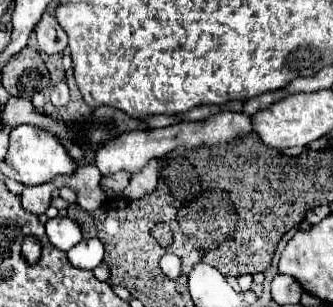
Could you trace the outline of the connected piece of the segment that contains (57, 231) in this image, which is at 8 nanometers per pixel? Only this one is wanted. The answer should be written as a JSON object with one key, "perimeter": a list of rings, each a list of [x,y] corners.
{"perimeter":[[[54,217],[46,223],[46,235],[50,243],[62,251],[68,251],[82,239],[80,227],[68,217]]]}

